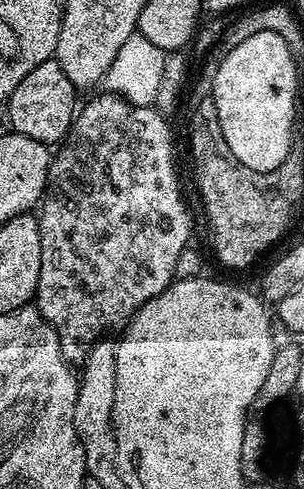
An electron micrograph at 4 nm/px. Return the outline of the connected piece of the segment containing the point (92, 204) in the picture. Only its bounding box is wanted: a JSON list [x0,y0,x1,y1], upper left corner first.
[36,94,191,365]

